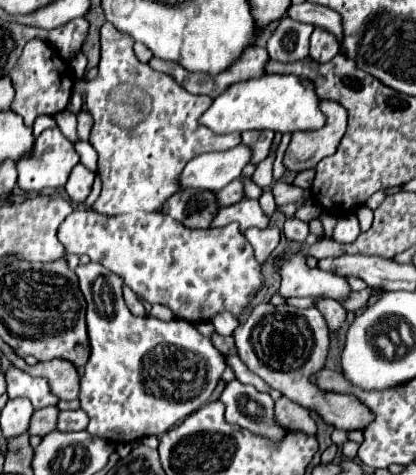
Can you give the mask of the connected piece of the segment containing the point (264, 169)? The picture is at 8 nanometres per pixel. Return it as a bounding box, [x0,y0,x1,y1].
[252,155,276,189]

